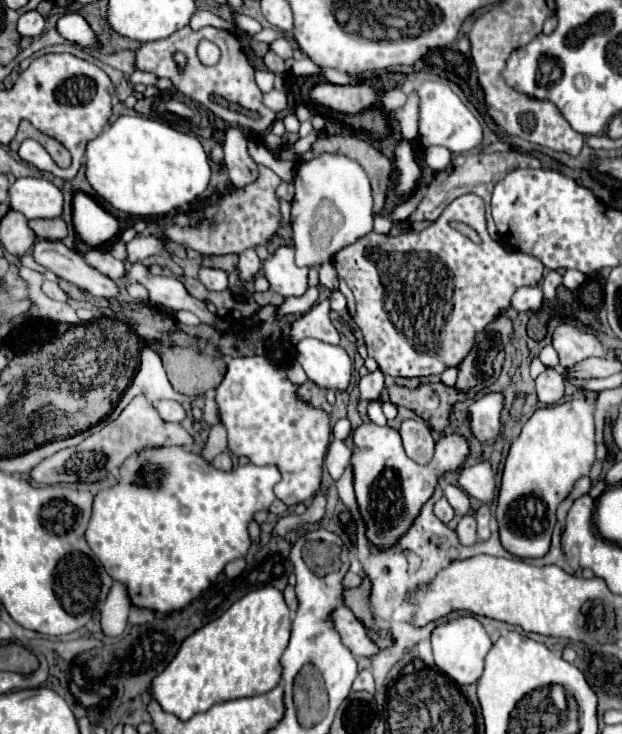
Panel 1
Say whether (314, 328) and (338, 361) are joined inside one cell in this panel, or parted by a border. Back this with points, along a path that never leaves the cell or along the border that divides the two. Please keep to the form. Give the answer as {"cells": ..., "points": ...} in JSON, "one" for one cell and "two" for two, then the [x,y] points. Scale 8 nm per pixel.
{"cells":"two","points":[[294,344],[304,338],[313,338],[333,344],[334,346],[342,345]]}

